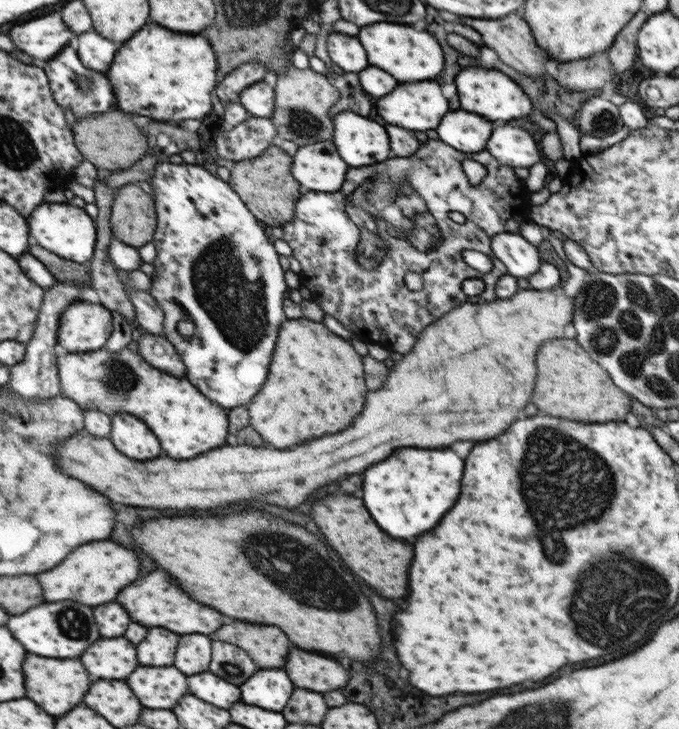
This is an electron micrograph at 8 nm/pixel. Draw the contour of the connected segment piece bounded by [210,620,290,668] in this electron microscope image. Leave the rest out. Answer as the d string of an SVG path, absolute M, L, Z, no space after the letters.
M242 620L224 624L210 638L240 646L260 668L282 668L290 648L290 642L280 628L258 626Z

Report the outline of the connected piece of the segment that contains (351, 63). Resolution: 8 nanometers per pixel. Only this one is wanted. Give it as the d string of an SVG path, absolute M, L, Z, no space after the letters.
M333 30L328 35L328 55L336 66L340 66L344 72L357 72L368 66L366 52L357 37L351 37Z

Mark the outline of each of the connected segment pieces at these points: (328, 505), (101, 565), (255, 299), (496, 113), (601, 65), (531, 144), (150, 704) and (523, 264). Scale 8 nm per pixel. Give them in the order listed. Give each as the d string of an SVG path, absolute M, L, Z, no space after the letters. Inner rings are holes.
M330 494L312 506L312 518L326 536L326 540L336 548L342 560L350 566L354 574L364 578L380 596L402 598L406 596L408 584L408 564L412 560L412 546L398 542L384 534L376 522L370 518L360 498Z
M102 540L102 542L90 542L90 546L80 546L62 562L62 566L56 566L54 570L38 574L38 582L42 582L42 592L46 594L46 602L58 602L58 600L76 600L86 602L86 606L98 606L112 602L116 594L134 582L140 572L140 562L136 552L126 550L124 546L118 546L114 542Z
M157 162L153 167L150 186L154 192L157 227L153 236L156 244L154 276L150 278L150 296L164 310L163 328L166 338L186 366L186 377L198 390L222 408L234 408L250 402L250 398L262 388L272 352L276 348L276 326L288 318L284 314L283 301L289 292L285 283L285 271L280 266L279 254L260 222L246 208L246 204L232 187L197 163ZM190 319L196 336L184 340L176 324Z
M466 68L456 76L456 86L458 86L458 96L462 110L476 112L488 120L514 120L528 117L532 110L530 98L524 94L524 90L506 74L498 70L482 70L482 68Z
M602 52L596 54L594 58L560 64L554 80L566 90L595 91L601 89L605 82L618 79L614 74L612 62L608 59L606 52Z
M502 126L492 131L488 151L508 168L530 168L540 161L540 152L532 135L522 128Z
M138 666L130 678L126 678L126 684L146 708L170 710L188 692L186 674L174 666Z
M504 232L494 235L492 250L494 256L506 266L507 273L514 278L527 279L542 264L537 247L520 234Z

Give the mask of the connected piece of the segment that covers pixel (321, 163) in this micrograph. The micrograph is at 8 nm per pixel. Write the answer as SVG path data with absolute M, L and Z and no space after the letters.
M314 142L299 147L292 162L292 176L308 190L334 192L345 181L349 166L333 142Z

